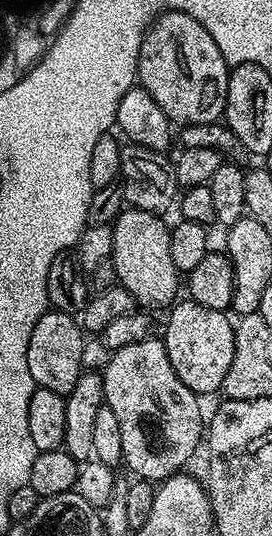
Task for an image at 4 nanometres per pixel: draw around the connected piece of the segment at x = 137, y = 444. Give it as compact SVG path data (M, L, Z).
M161 338L124 345L109 358L101 372L104 403L120 421L124 467L139 480L161 481L179 474L204 439L203 400L180 381Z

